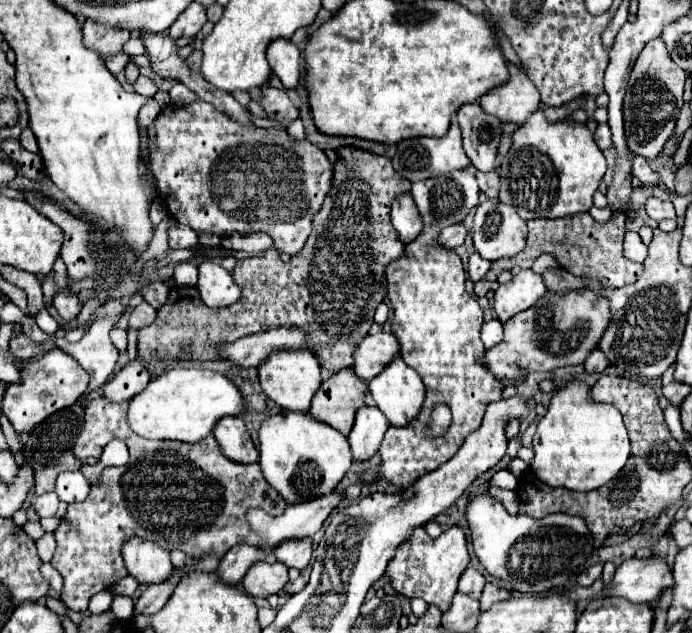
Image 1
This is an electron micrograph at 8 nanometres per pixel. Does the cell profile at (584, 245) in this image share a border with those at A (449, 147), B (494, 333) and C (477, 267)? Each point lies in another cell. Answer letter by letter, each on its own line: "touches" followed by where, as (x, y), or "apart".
A: apart
B: apart
C: touches (484, 276)

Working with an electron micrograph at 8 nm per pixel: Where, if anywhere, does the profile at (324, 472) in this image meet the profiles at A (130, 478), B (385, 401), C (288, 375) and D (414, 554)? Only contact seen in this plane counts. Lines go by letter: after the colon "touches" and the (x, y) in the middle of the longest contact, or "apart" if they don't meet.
A: touches (269, 483)
B: apart
C: touches (293, 410)
D: apart

